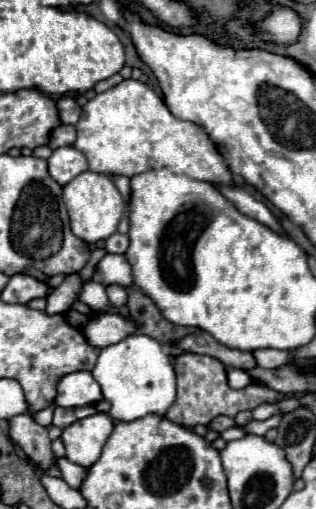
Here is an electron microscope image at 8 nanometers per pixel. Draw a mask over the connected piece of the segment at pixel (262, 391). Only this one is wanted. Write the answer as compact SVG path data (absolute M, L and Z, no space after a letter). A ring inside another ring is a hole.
M182 353L180 357L176 357L174 367L180 369L178 397L176 397L174 405L168 409L166 417L170 421L174 421L176 425L182 425L188 429L194 425L208 425L218 415L234 417L238 411L246 411L246 409L252 411L260 403L272 403L272 401L286 397L286 395L278 395L278 391L270 391L270 387L266 387L266 385L256 385L256 383L252 383L244 389L232 389L226 381L226 367L222 363L218 363L218 359L214 359L214 357Z

